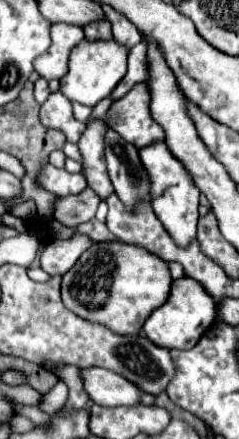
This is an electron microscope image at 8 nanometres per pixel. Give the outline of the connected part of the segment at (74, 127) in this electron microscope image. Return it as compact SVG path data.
M61 92L51 94L45 100L45 104L41 106L41 122L45 126L51 126L51 128L57 128L57 130L65 132L67 142L71 142L71 144L77 144L83 130L85 130L85 124L81 124L73 118L71 102Z

